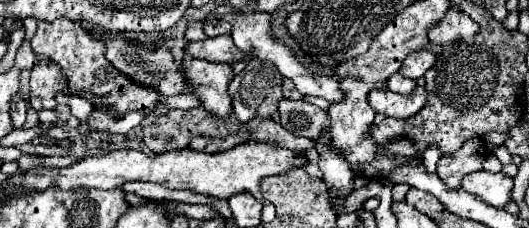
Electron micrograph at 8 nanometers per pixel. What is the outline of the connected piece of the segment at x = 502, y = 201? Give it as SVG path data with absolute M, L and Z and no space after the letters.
M489 171L469 173L467 177L463 177L461 187L467 193L479 197L481 201L485 201L487 205L493 205L497 209L505 209L509 203L513 203L511 179L505 177L503 173L489 173Z

